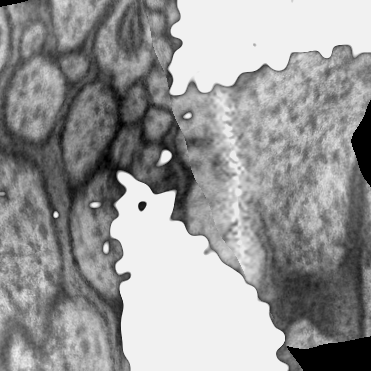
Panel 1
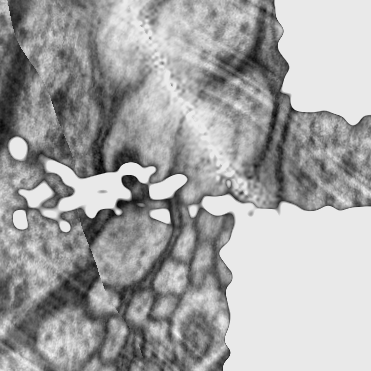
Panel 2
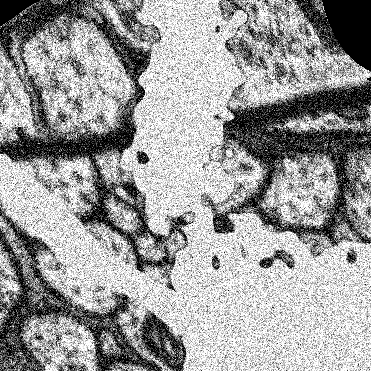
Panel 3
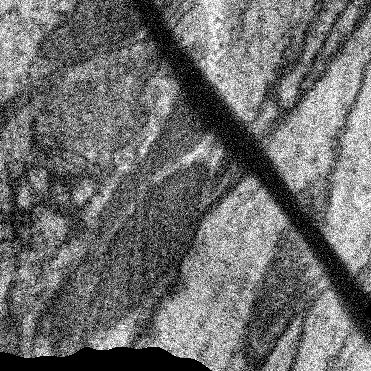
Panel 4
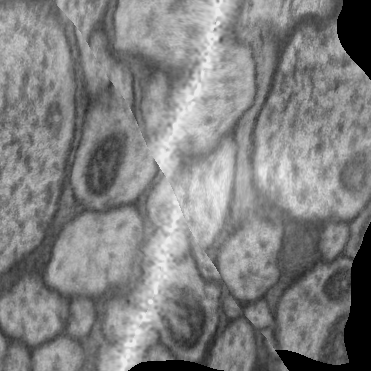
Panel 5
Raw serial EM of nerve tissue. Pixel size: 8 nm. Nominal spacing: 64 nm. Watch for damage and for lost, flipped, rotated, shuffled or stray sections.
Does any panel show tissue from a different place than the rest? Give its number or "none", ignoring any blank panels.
4

